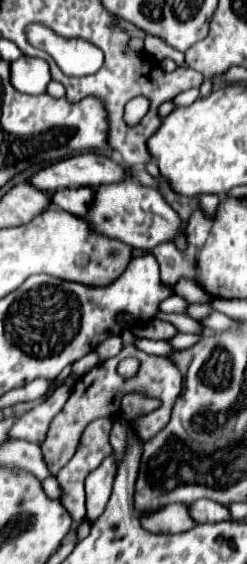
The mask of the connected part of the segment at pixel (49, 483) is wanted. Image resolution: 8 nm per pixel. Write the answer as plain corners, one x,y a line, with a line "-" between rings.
52,476
42,480
42,490
44,490
44,494
46,494
48,498
52,498
52,500
58,500
60,494
62,494
62,490
60,490
60,486
58,486
58,480
52,478

